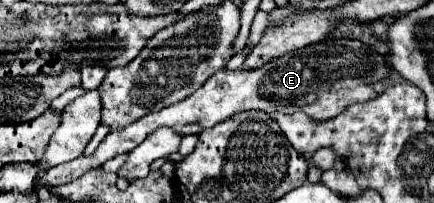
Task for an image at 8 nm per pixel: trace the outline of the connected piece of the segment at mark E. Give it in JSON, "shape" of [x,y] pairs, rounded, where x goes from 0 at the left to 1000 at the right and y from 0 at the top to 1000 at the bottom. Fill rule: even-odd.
{"shape":[[[763,187],[763,197],[712,217],[698,246],[661,256],[643,286],[629,286],[588,345],[509,335],[463,433],[454,433],[449,463],[431,473],[426,493],[394,512],[385,532],[371,532],[362,552],[348,552],[311,591],[306,611],[247,660],[210,768],[182,768],[173,788],[113,828],[113,847],[94,877],[94,906],[131,916],[131,906],[154,906],[164,887],[177,887],[205,828],[224,828],[251,778],[265,778],[279,749],[306,739],[316,709],[334,690],[334,670],[343,670],[343,650],[353,650],[366,621],[408,631],[408,650],[426,670],[445,650],[459,660],[463,640],[486,631],[500,601],[514,601],[560,542],[606,542],[615,562],[624,552],[675,562],[680,522],[694,532],[694,522],[721,512],[730,493],[730,453],[740,443],[758,443],[758,433],[781,443],[781,433],[823,433],[827,414],[869,414],[887,394],[896,355],[901,355],[901,325],[892,315],[892,286],[882,266],[864,256],[855,227],[836,217],[832,197],[795,197],[795,187]]]}

